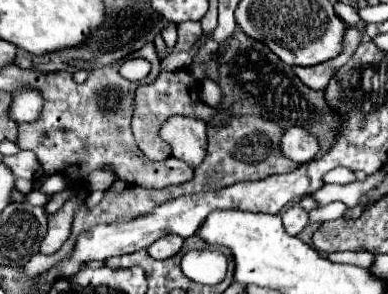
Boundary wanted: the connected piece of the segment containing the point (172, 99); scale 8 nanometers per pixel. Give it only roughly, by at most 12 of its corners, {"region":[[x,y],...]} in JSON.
{"region":[[163,72],[135,92],[133,134],[151,160],[167,160],[159,136],[175,114],[209,122],[199,84]]}

